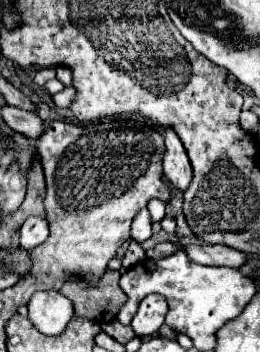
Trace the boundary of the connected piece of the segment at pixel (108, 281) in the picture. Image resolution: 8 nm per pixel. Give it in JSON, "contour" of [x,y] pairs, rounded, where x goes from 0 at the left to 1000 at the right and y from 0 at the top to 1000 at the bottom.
{"contour":[[[412,767],[365,818],[335,818],[319,801],[258,801],[235,830],[281,852],[296,903],[412,920],[450,909],[465,869],[488,858],[481,830],[458,818],[458,784],[442,767]]]}

